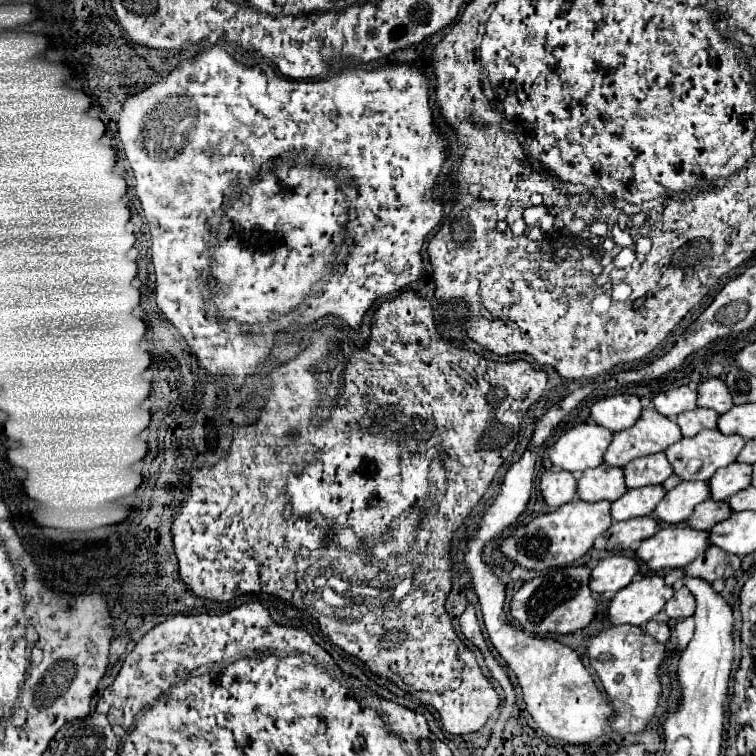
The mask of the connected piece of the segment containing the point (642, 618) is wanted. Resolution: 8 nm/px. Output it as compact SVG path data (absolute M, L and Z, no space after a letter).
M657 574L653 576L643 576L635 582L631 582L627 588L619 590L615 598L609 604L609 618L611 622L617 624L635 624L635 626L645 626L649 620L653 620L665 606L665 602L675 594L673 586L667 586L665 580Z

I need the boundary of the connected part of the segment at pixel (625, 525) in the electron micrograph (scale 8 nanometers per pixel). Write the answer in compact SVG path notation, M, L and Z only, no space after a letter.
M651 516L613 522L607 530L607 550L637 550L645 538L657 532L657 526L659 524Z

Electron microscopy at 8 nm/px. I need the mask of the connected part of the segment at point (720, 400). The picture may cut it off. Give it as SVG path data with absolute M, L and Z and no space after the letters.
M709 378L699 384L697 388L697 406L711 408L717 414L725 414L733 408L731 392L721 378Z

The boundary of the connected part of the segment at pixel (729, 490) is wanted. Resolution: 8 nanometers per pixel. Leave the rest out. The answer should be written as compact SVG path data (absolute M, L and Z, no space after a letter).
M729 464L727 468L719 468L715 476L709 480L711 486L711 498L713 500L727 500L729 496L745 490L751 486L751 474L753 466L751 464Z

